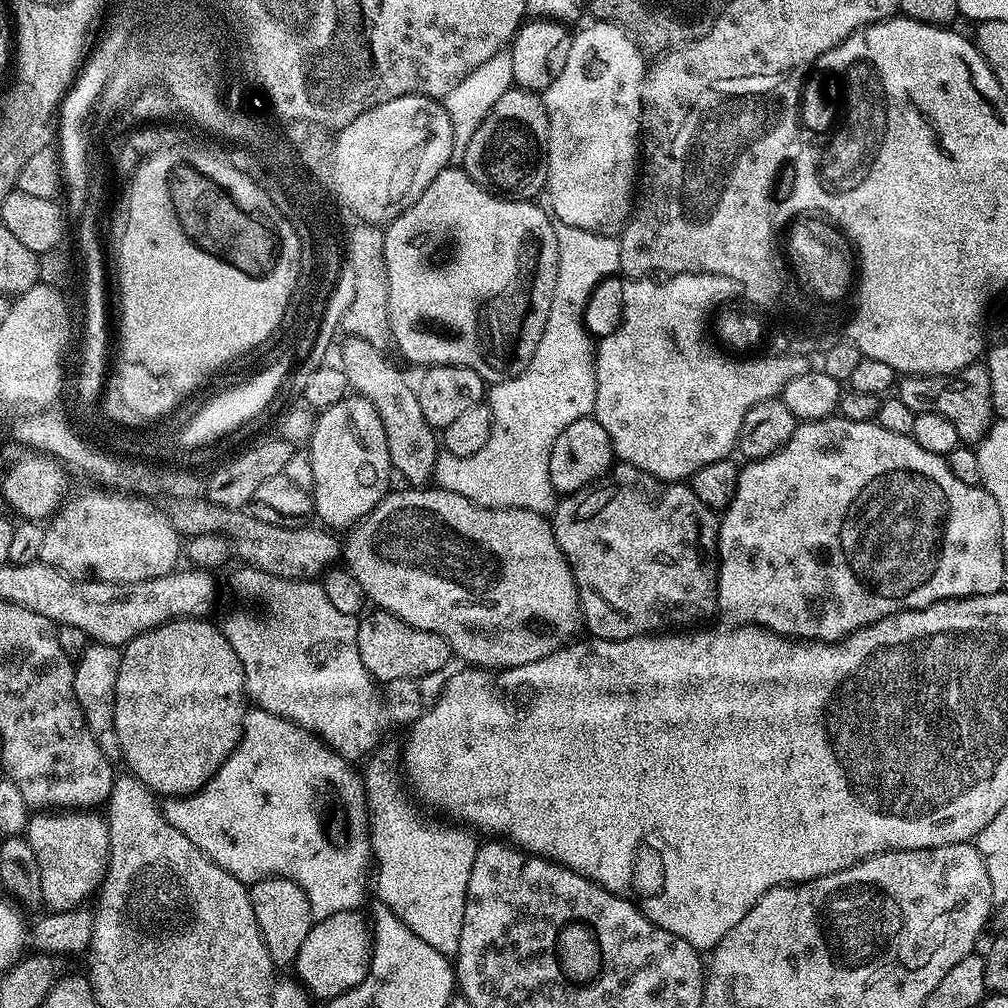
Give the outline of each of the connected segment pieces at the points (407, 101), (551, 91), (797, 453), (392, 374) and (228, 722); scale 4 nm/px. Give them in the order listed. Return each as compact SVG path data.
M403 96L385 104L375 104L354 120L356 124L351 123L347 127L348 132L344 132L336 143L334 178L340 180L344 200L348 200L348 204L352 204L360 216L391 224L403 212L410 210L414 202L418 202L422 190L426 190L426 186L438 178L443 168L453 163L454 130L450 126L448 111L439 99L431 96Z
M592 22L589 28L573 35L562 74L558 74L542 93L548 115L546 197L552 203L551 215L566 226L612 234L633 211L634 193L638 188L638 161L642 156L640 95L646 71L643 58L640 45L623 28L607 22Z
M833 414L827 420L797 423L794 434L777 452L741 467L738 490L730 506L723 509L719 521L720 537L716 543L719 611L740 612L739 619L743 623L759 624L780 636L835 642L894 612L925 608L938 600L953 600L958 596L994 594L1005 587L1006 553L1002 550L1002 514L998 514L998 502L994 502L984 487L954 478L945 457L930 454L930 450L922 450L922 446L918 446L911 436L894 434L894 430L882 430L880 424L871 420L850 422L845 416Z
M355 334L339 345L339 367L348 379L349 389L355 395L365 396L378 410L378 418L382 418L382 426L386 430L386 446L392 459L393 469L405 476L412 486L424 486L432 480L432 467L438 459L438 436L422 415L422 406L418 406L418 398L413 381L408 381L390 361L384 357L381 349L370 346L366 338Z
M181 618L144 632L129 644L123 645L118 670L118 686L114 698L114 726L118 730L118 742L123 763L128 763L127 771L148 787L149 792L160 798L169 796L191 796L226 762L226 758L238 746L244 737L244 717L246 715L246 693L244 690L244 671L242 662L238 662L238 654L234 654L234 646L226 639L223 631L216 628L204 618Z

